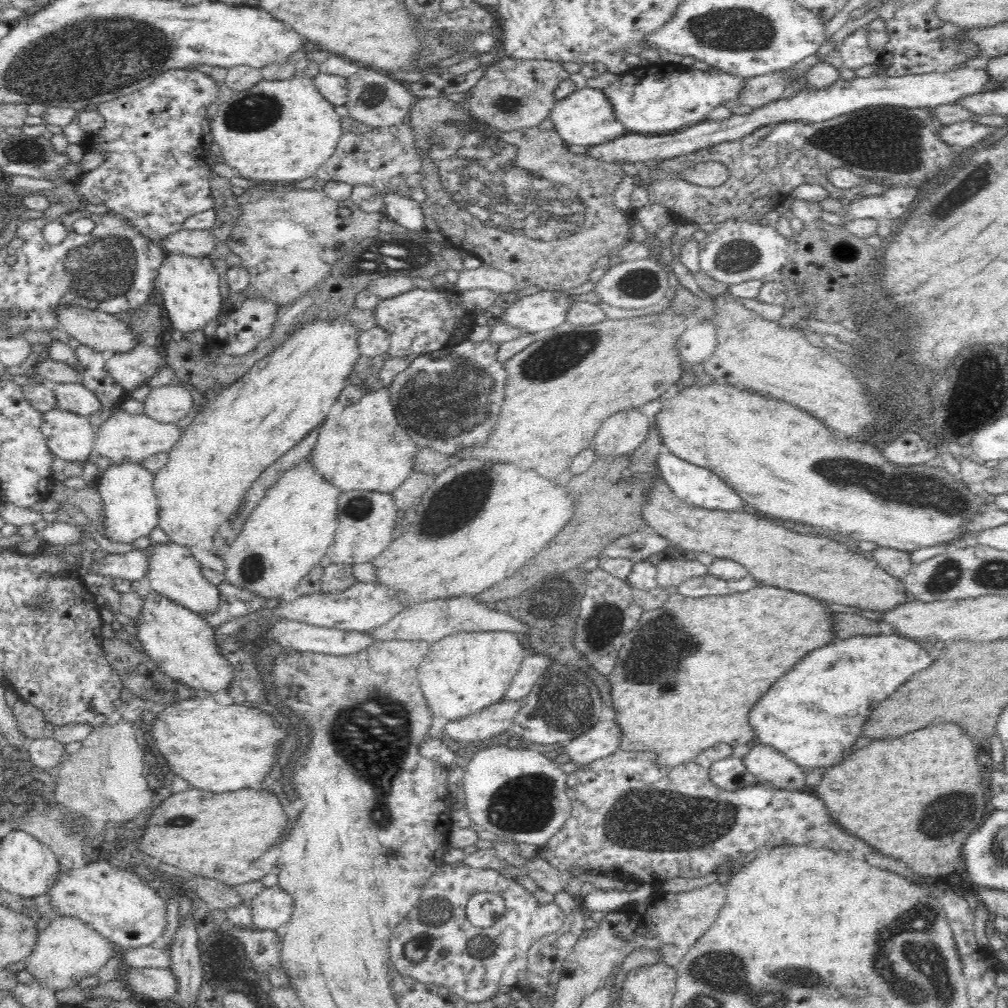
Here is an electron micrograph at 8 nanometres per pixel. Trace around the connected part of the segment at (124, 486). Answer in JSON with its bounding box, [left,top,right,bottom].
[96,462,158,544]

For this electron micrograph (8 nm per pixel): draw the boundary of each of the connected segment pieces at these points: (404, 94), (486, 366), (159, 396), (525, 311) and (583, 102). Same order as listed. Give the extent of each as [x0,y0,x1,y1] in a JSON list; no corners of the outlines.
[[346,66,416,129],[389,340,507,456],[143,384,193,423],[498,291,572,334],[548,88,628,146]]

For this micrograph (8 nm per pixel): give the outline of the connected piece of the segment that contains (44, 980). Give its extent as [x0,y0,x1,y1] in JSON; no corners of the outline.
[22,916,120,994]

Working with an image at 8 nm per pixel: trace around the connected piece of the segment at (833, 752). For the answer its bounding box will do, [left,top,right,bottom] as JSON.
[749,633,932,769]

